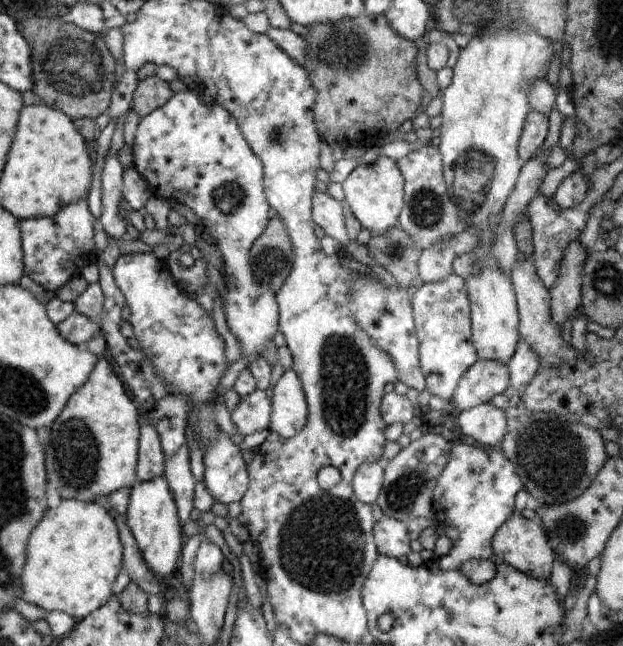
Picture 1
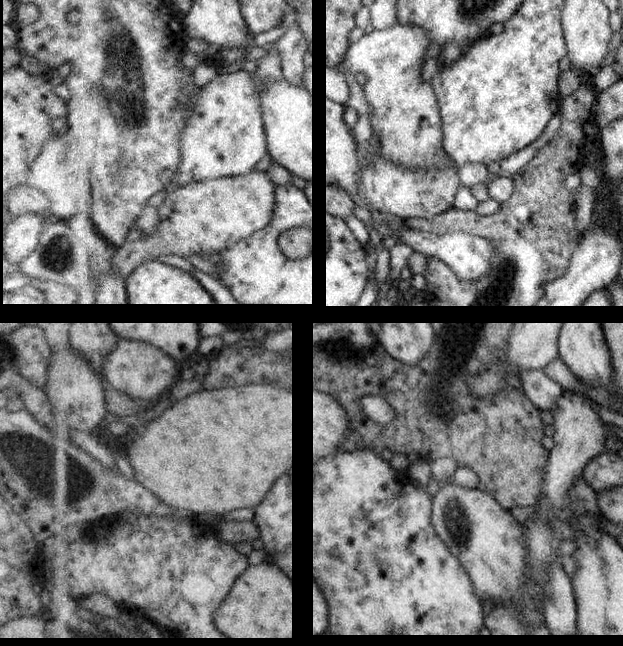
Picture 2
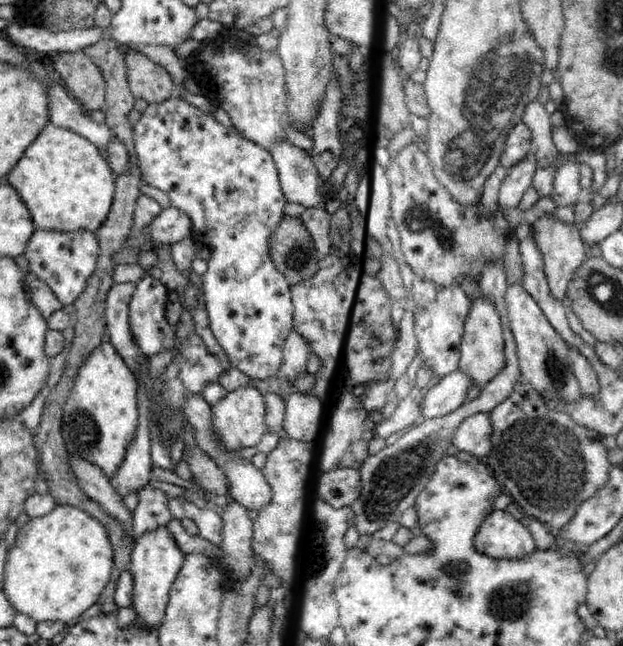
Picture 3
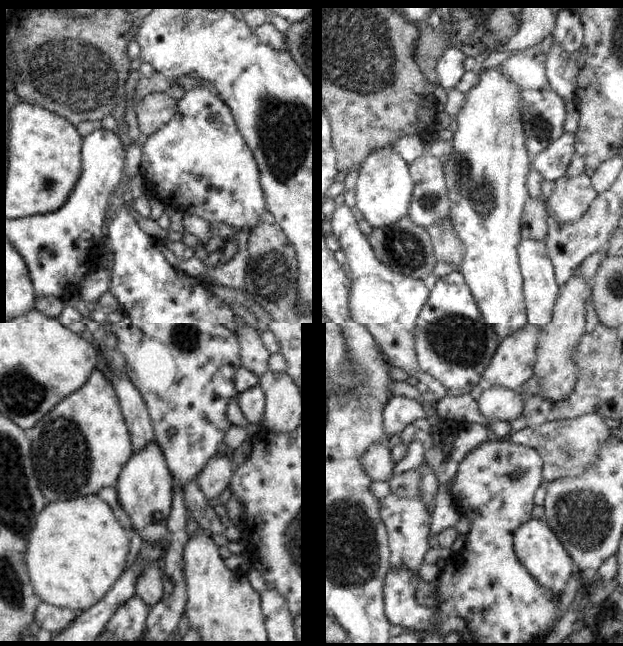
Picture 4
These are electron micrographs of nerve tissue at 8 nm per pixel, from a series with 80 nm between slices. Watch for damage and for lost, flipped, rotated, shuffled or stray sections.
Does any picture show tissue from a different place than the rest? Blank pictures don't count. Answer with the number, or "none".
2

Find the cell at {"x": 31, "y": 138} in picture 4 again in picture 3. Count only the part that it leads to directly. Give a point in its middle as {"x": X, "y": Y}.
{"x": 66, "y": 182}

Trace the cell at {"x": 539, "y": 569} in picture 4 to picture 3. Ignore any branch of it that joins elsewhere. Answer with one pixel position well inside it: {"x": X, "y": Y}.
{"x": 500, "y": 536}

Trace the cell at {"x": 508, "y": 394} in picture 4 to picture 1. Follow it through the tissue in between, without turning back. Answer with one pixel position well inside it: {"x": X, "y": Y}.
{"x": 486, "y": 425}

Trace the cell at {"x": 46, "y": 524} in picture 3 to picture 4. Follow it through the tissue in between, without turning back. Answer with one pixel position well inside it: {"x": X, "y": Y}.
{"x": 78, "y": 551}

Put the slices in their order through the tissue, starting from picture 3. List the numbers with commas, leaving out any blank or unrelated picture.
3, 1, 4

